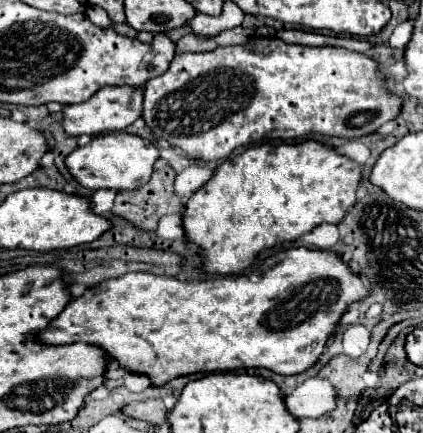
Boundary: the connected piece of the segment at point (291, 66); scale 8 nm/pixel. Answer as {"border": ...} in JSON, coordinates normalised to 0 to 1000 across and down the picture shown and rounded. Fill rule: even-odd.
{"border":[[[593,83],[589,97],[570,102],[570,106],[532,106],[532,111],[508,111],[499,120],[480,120],[480,125],[414,125],[400,162],[371,180],[357,180],[343,194],[343,236],[338,236],[338,277],[348,282],[348,291],[362,300],[362,309],[390,328],[400,328],[414,342],[428,342],[437,356],[447,360],[475,360],[475,370],[527,370],[537,365],[551,346],[574,342],[574,337],[593,337],[608,328],[626,328],[626,323],[688,323],[688,319],[707,319],[721,309],[778,309],[778,314],[811,314],[811,319],[853,319],[868,309],[891,305],[910,282],[934,277],[948,263],[948,245],[953,231],[943,222],[934,222],[929,212],[920,212],[915,194],[910,194],[910,176],[896,162],[896,148],[849,120],[830,120],[816,111],[787,111],[787,106],[759,106],[759,111],[740,111],[740,106],[707,106],[707,102],[678,102],[664,88],[617,88],[617,83]]]}

